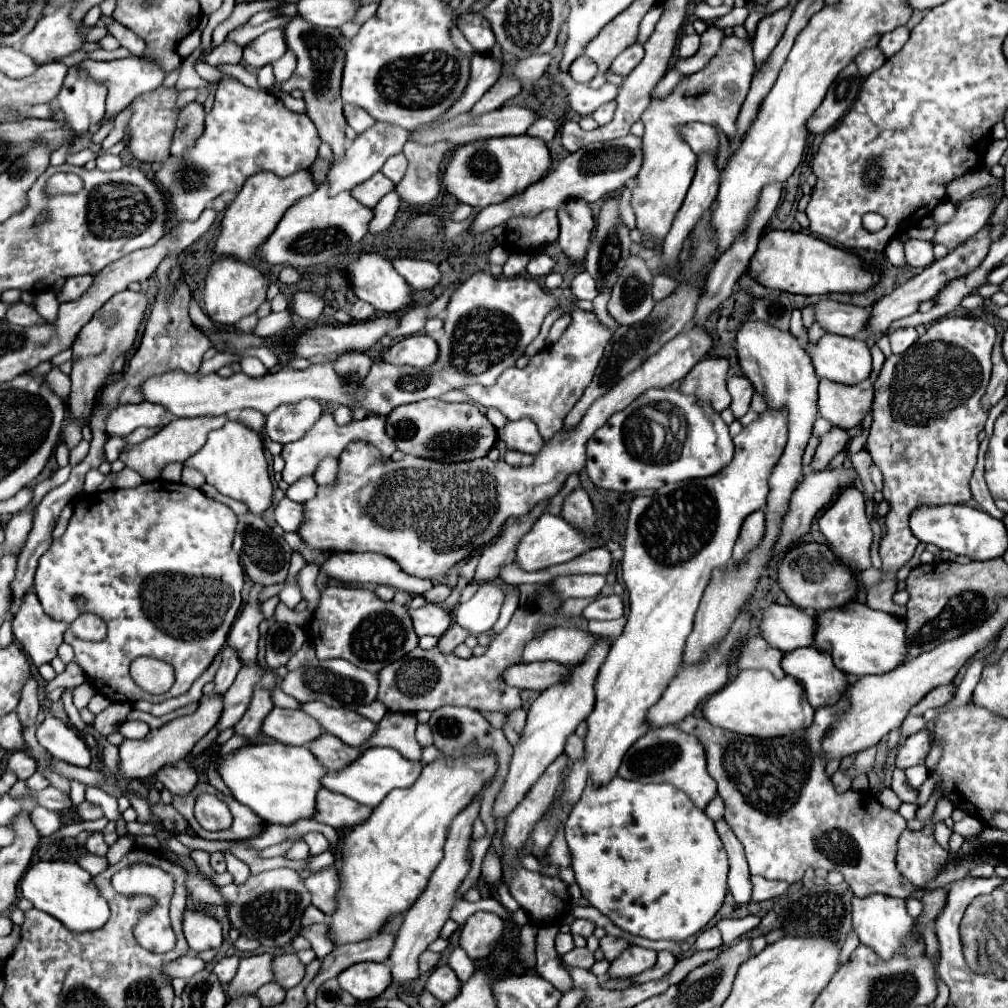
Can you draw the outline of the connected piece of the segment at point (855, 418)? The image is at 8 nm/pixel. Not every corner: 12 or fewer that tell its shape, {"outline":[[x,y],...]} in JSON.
{"outline":[[819,381],[819,415],[835,427],[861,425],[873,405],[869,381]]}

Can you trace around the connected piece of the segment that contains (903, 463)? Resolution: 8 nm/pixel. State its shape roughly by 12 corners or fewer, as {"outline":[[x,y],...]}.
{"outline":[[943,317],[875,381],[885,579],[915,507],[969,503],[995,329]]}

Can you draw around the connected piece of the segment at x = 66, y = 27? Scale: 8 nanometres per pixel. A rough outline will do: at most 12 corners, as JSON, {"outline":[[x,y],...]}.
{"outline":[[75,3],[43,15],[19,49],[39,65],[79,51]]}

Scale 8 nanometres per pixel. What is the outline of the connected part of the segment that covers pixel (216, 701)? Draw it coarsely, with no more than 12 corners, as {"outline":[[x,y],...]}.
{"outline":[[223,695],[143,739],[125,739],[123,777],[145,779],[185,759],[217,725]]}

